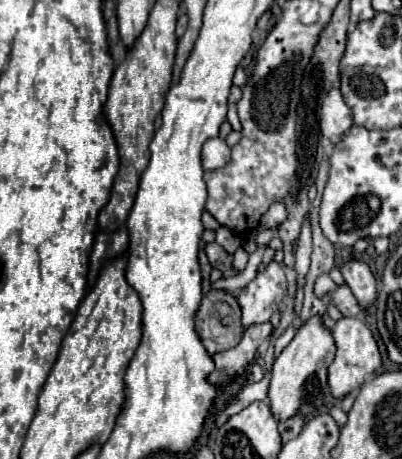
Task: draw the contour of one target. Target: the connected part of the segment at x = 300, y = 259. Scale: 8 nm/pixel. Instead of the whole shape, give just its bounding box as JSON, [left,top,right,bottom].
[294,217,312,317]

